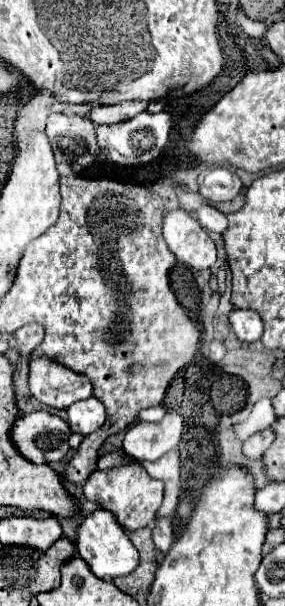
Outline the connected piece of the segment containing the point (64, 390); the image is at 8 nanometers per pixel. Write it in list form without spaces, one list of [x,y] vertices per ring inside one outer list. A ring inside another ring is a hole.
[[[38,357],[30,361],[30,393],[48,407],[66,409],[80,399],[92,397],[90,379],[74,373],[54,359]]]

